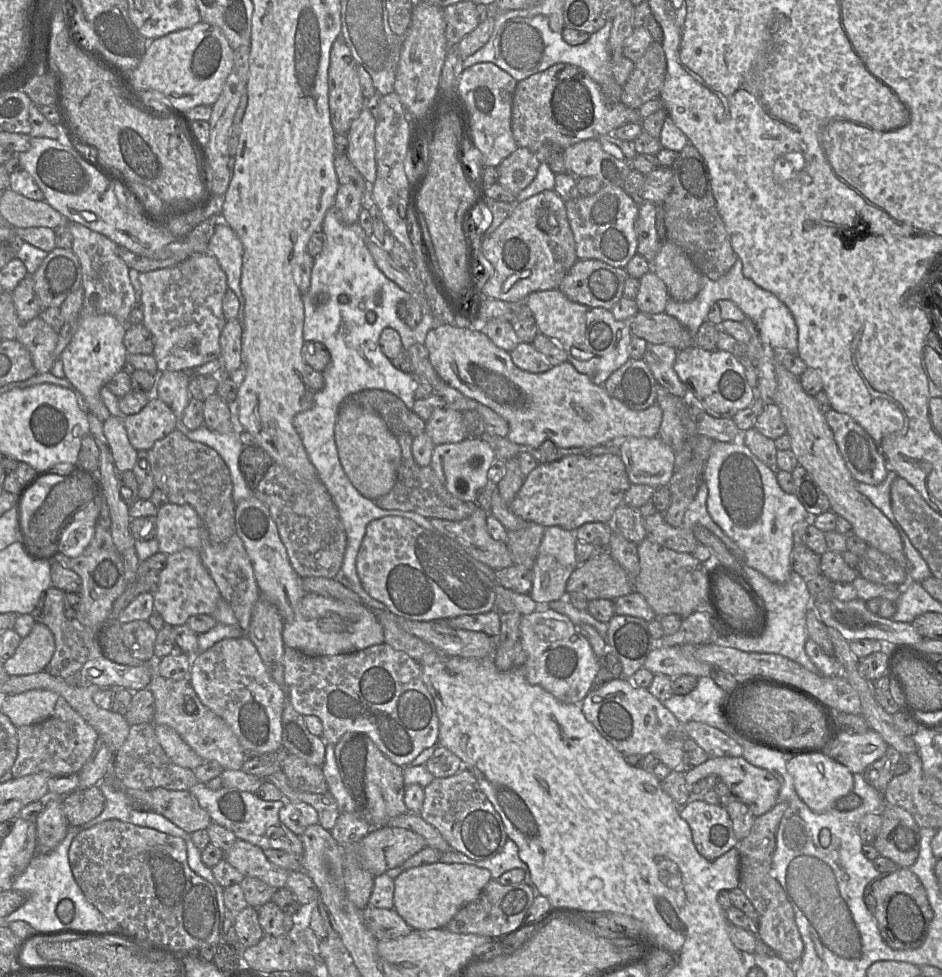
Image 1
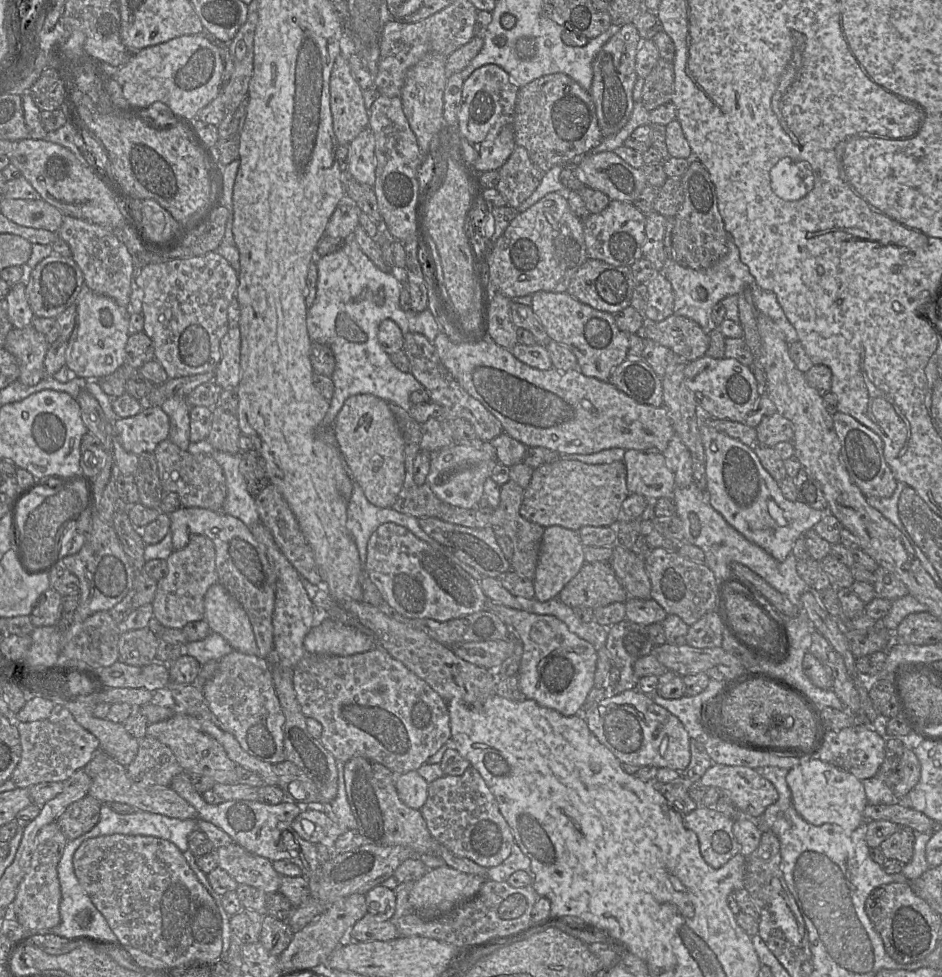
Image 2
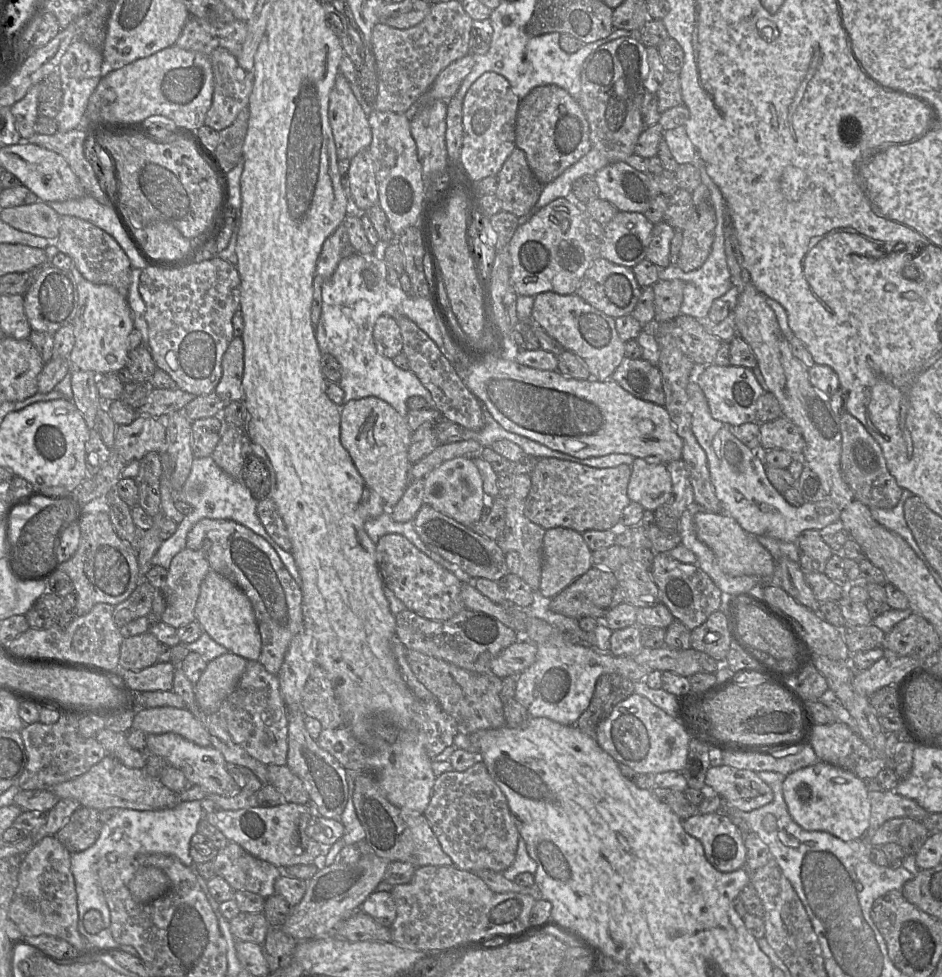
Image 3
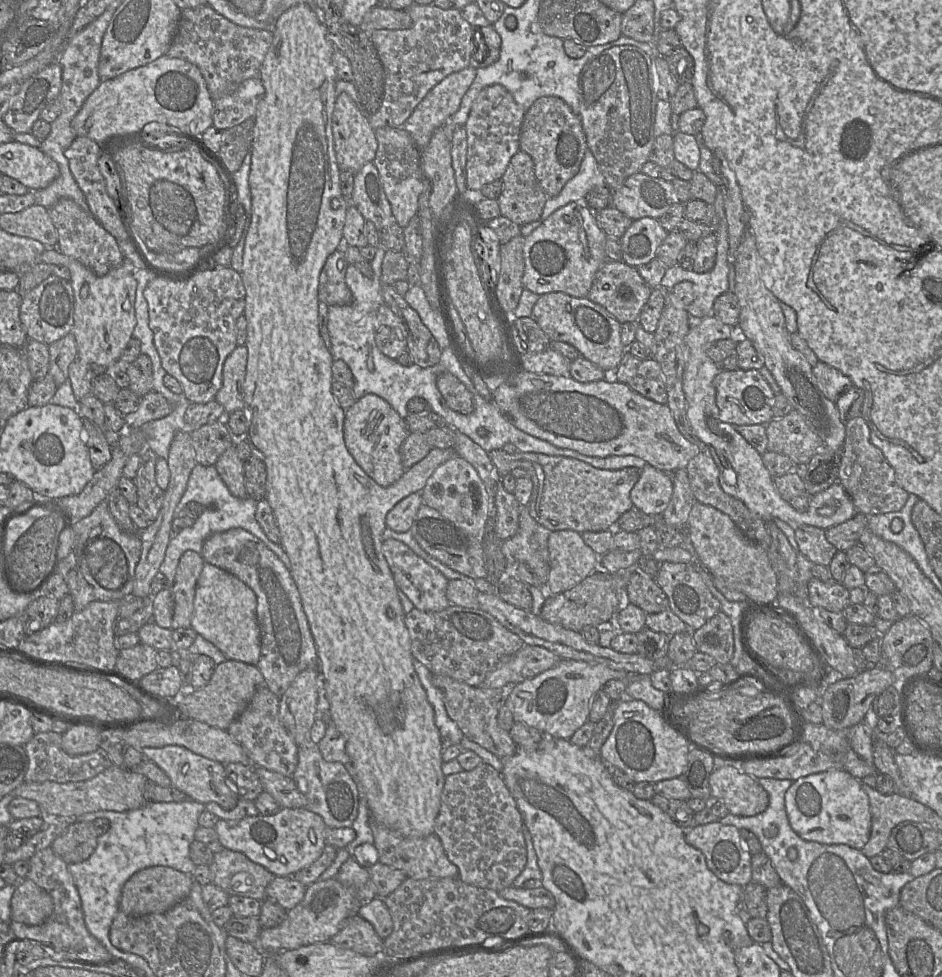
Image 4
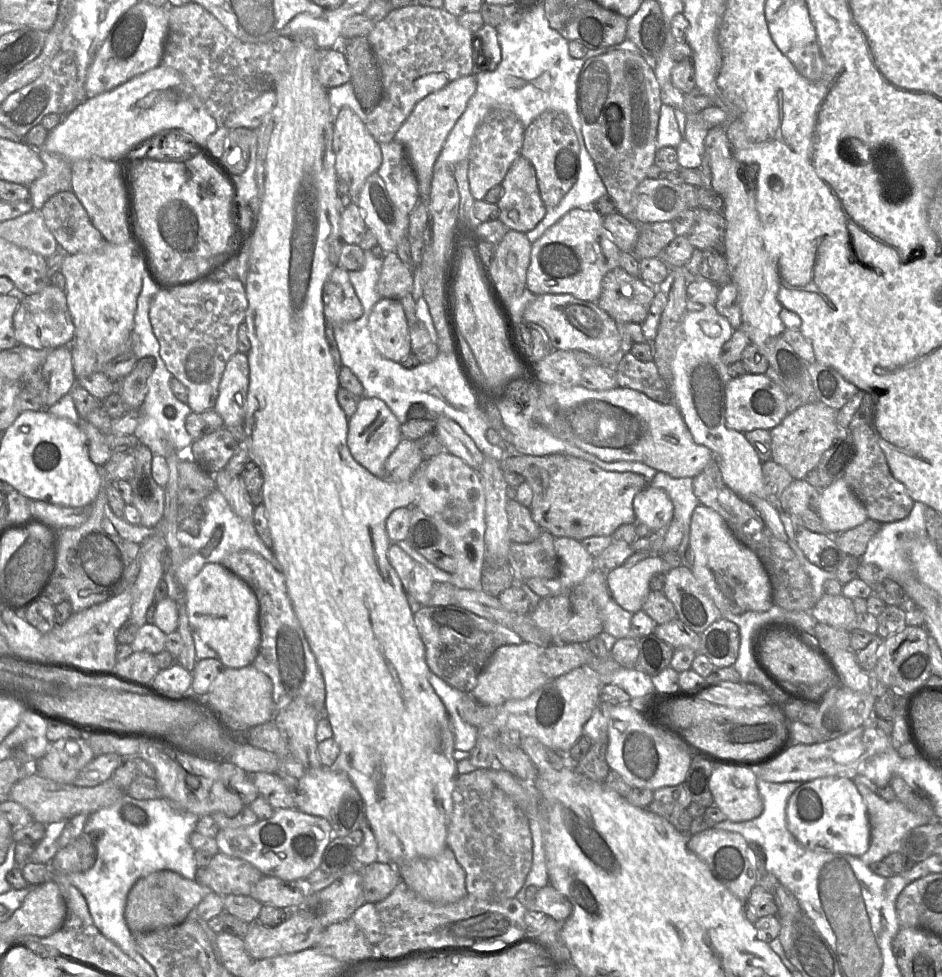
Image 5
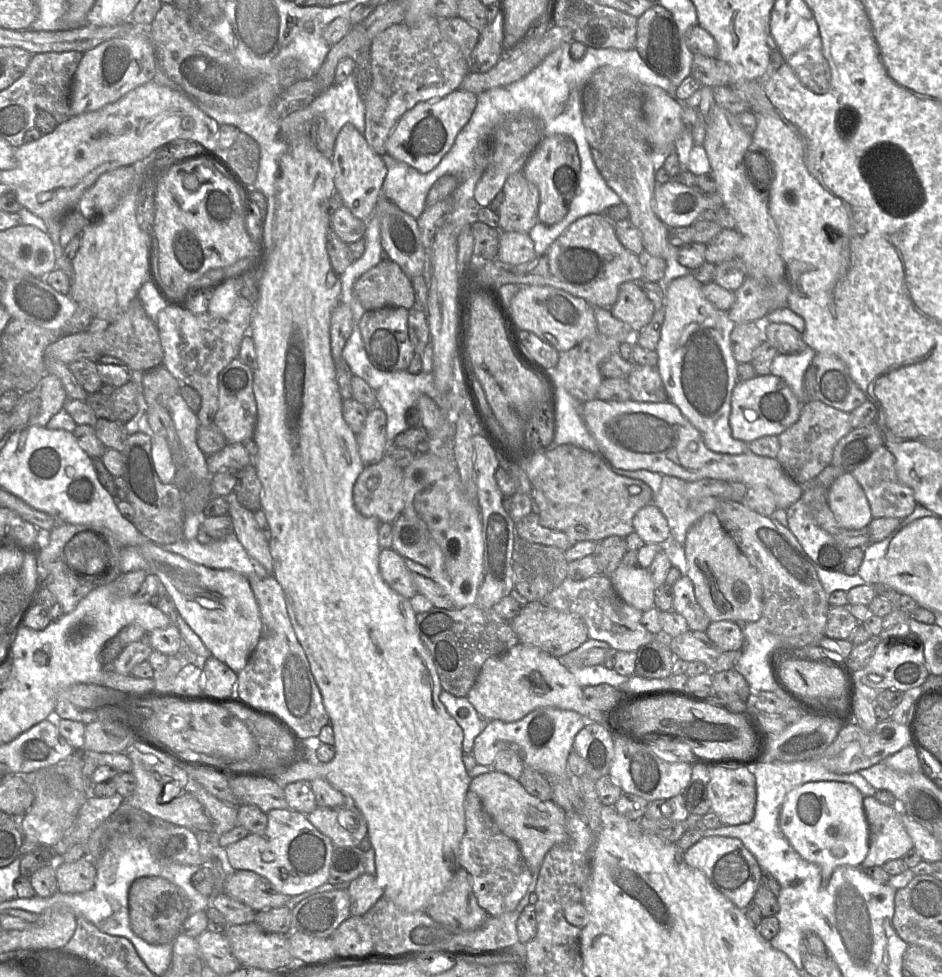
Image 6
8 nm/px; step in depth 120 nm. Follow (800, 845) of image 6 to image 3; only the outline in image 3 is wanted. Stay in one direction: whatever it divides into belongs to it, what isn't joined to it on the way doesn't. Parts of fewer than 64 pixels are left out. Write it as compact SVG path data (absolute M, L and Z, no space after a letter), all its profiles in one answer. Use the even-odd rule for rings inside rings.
M818 762L787 775L783 797L792 819L806 831L823 831L852 841L860 840L870 826L871 804L865 781L840 767Z

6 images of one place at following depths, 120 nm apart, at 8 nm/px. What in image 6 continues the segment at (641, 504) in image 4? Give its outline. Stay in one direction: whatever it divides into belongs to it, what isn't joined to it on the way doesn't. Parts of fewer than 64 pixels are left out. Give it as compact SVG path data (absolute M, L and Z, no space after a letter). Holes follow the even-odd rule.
M653 502L635 514L633 526L634 531L647 544L663 544L670 536L667 519Z

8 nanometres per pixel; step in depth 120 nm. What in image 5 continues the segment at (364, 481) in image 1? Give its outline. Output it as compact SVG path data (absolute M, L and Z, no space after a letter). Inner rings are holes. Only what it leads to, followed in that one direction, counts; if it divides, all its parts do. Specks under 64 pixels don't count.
M359 398L356 412L348 419L347 445L353 458L361 466L372 475L384 478L386 460L402 439L401 424L383 400Z

